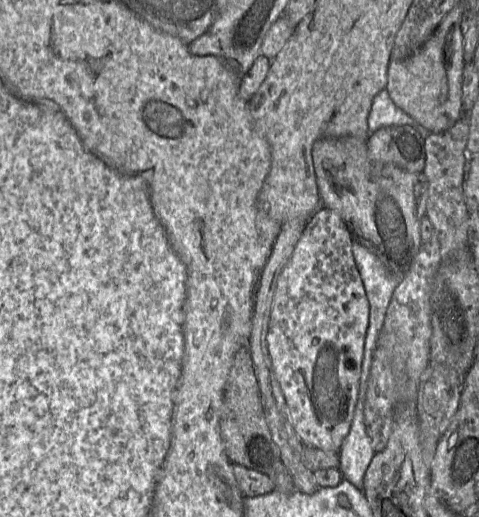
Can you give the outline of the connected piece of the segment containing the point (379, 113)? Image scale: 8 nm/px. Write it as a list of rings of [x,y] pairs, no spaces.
[[[383,89],[374,97],[372,102],[371,110],[368,115],[369,132],[372,134],[382,127],[397,125],[412,126],[424,138],[431,133],[401,110],[394,103],[387,90]]]

